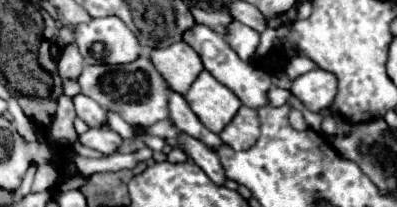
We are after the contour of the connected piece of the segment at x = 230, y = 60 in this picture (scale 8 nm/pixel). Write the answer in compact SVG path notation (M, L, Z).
M195 24L193 28L185 30L183 32L183 42L189 44L197 54L199 58L203 60L203 66L205 70L217 78L221 84L225 84L231 92L235 92L235 96L249 108L261 108L261 106L267 106L269 104L269 98L267 98L267 92L271 88L271 76L269 76L269 70L265 68L257 68L255 64L251 62L245 62L241 60L235 50L231 50L231 46L225 42L223 36L215 34L211 28L203 26L203 24Z

